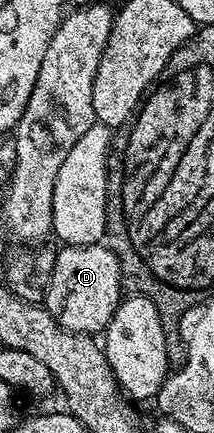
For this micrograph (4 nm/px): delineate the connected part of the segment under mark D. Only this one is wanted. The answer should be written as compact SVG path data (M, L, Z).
M107 244L64 245L57 252L48 284L46 308L62 328L71 333L103 334L120 300L120 264Z

